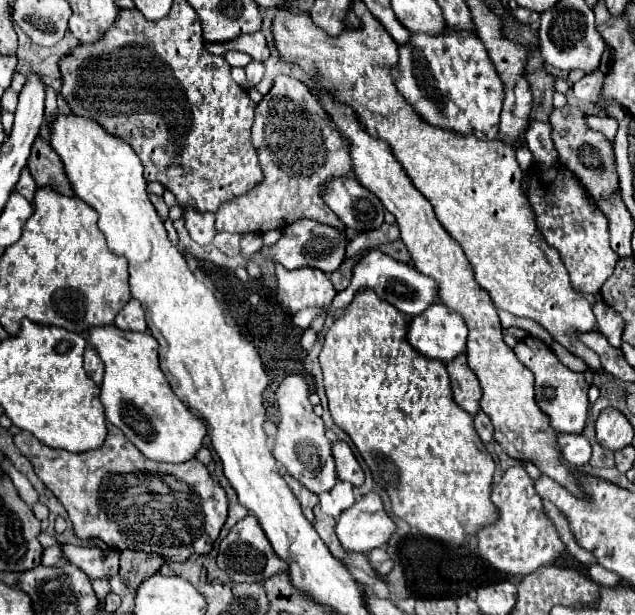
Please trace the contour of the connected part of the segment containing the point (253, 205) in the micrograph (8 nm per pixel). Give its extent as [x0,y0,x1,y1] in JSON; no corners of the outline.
[217,76,351,234]

